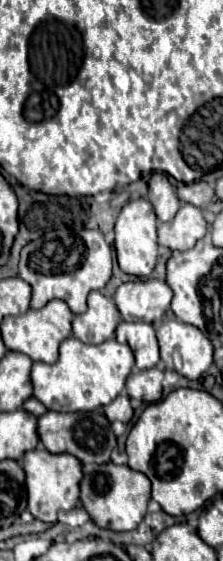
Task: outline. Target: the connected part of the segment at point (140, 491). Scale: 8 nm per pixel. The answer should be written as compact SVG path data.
M104 463L94 473L84 473L80 481L80 501L90 519L100 529L112 531L132 531L146 515L146 505L150 499L150 481L146 475L132 471L128 465Z

